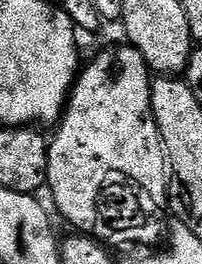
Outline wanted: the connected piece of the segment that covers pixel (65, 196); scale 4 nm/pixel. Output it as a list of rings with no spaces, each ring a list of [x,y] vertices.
[[[128,44],[122,45],[122,50],[105,50],[89,67],[82,69],[77,75],[72,90],[69,91],[69,101],[65,104],[65,113],[62,114],[60,122],[56,123],[55,131],[57,135],[49,142],[49,163],[47,164],[48,193],[53,193],[53,202],[57,205],[57,210],[74,226],[74,231],[85,236],[93,235],[93,226],[97,226],[97,210],[93,210],[93,198],[97,198],[97,186],[101,186],[101,178],[109,175],[109,170],[125,170],[126,176],[131,176],[133,186],[140,188],[148,197],[154,198],[164,203],[167,198],[167,159],[165,157],[165,147],[161,145],[161,133],[157,127],[157,121],[151,108],[151,71],[149,65],[143,60],[139,51]]]

